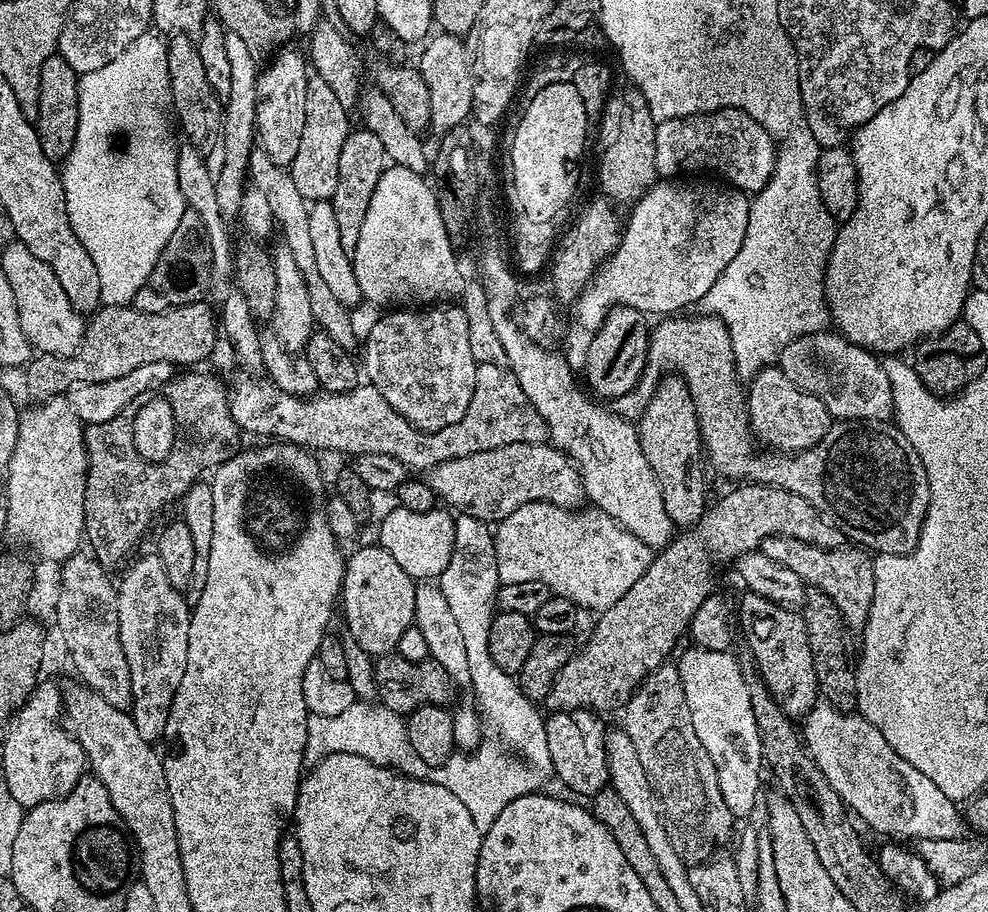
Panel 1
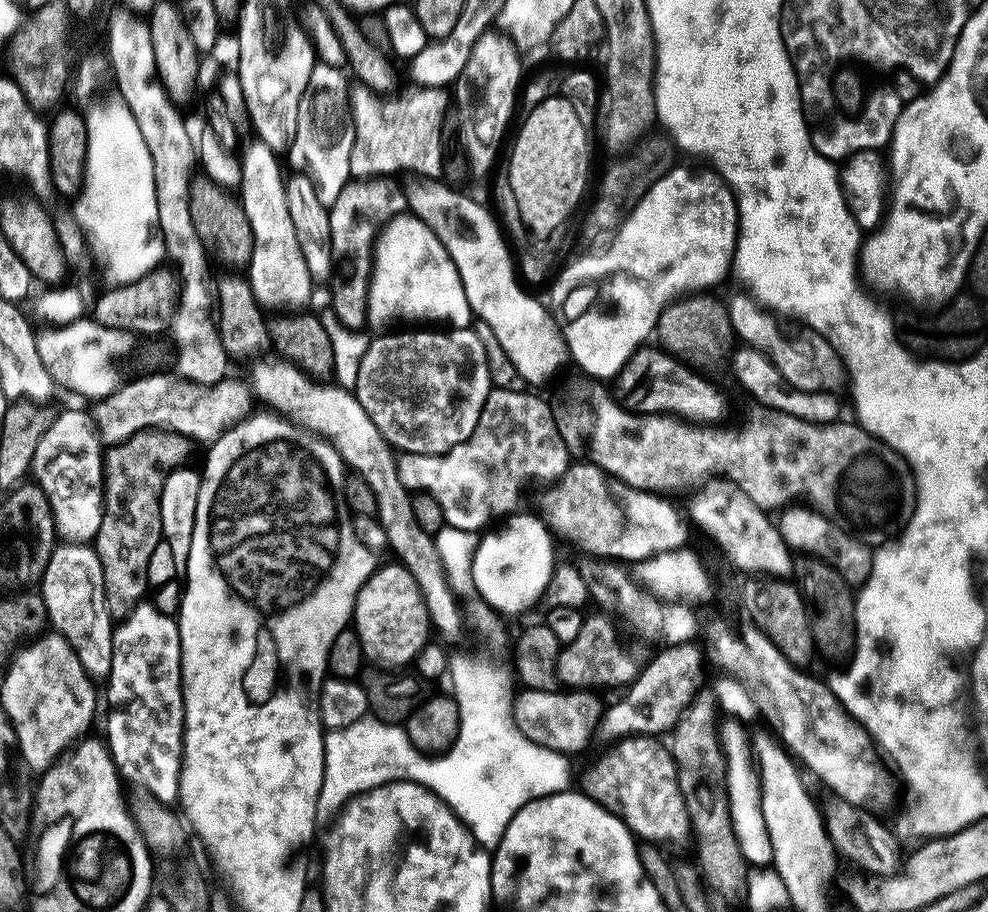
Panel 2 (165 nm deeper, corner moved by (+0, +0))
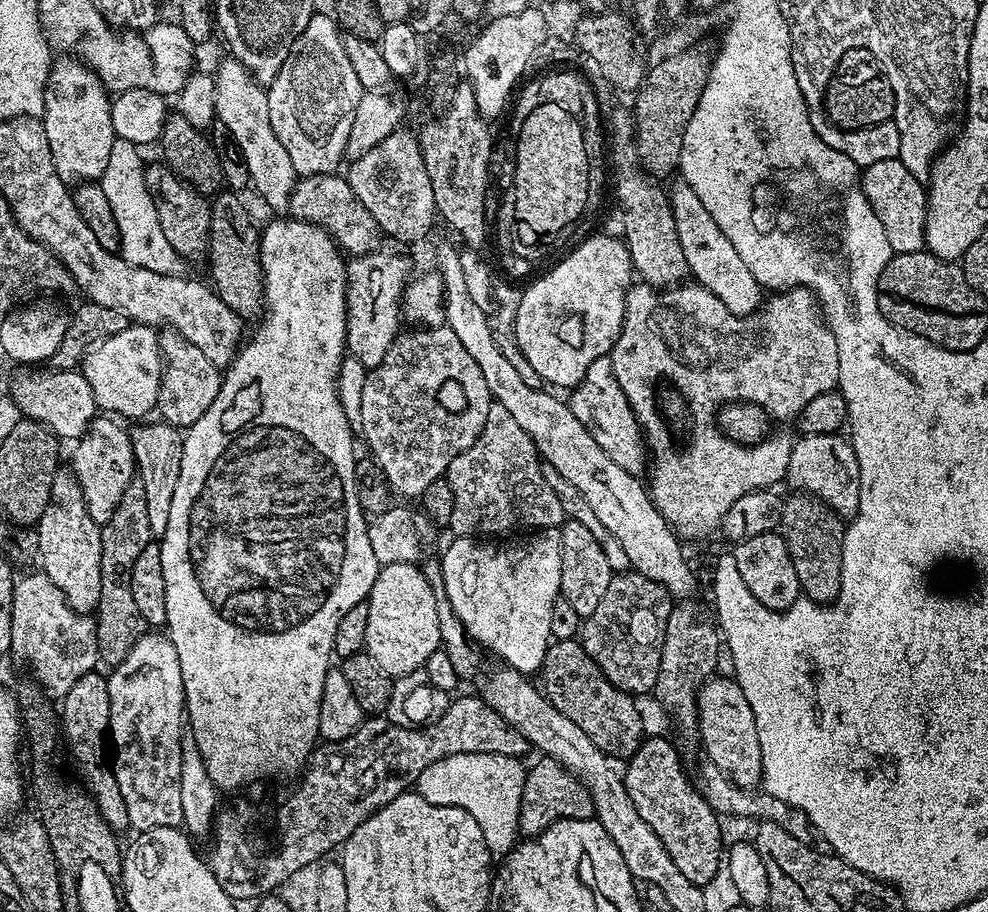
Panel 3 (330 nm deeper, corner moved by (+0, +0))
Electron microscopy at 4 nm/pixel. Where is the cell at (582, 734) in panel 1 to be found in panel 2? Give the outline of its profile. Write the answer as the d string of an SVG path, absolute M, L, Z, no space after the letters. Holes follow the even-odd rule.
M626 736L605 747L608 749L585 770L582 791L594 802L620 817L633 836L650 844L665 846L664 844L680 844L684 839L689 839L692 836L692 823L688 820L684 796L680 793L676 760L673 753L665 745L664 749L660 742L651 736Z

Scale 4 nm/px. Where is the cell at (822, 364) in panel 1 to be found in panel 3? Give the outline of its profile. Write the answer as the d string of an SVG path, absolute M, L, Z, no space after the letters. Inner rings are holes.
M683 178L677 179L673 188L667 189L668 201L674 214L674 226L678 230L678 242L682 242L682 254L686 254L688 271L691 279L697 285L704 284L704 288L711 299L722 302L726 310L735 316L751 316L762 304L762 285L750 274L750 266L742 262L738 250L734 250L730 238L722 234L718 222L702 206L698 194L690 190L690 186Z

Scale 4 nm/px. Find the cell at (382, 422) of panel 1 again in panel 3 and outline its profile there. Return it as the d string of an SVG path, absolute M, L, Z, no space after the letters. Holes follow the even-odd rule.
M493 402L490 414L474 442L467 451L458 454L454 462L450 462L446 479L450 490L454 490L454 514L450 514L447 527L452 531L453 537L475 536L477 538L500 538L505 534L512 534L515 528L528 528L524 530L537 530L542 528L557 528L563 525L566 517L562 502L554 494L554 490L546 482L545 469L542 467L536 444L518 426L514 414L506 410L506 406Z

